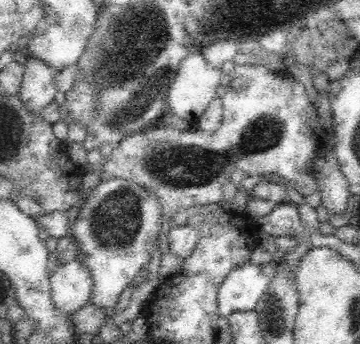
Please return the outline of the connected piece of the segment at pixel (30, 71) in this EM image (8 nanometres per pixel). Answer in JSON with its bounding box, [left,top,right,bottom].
[19,59,55,113]

